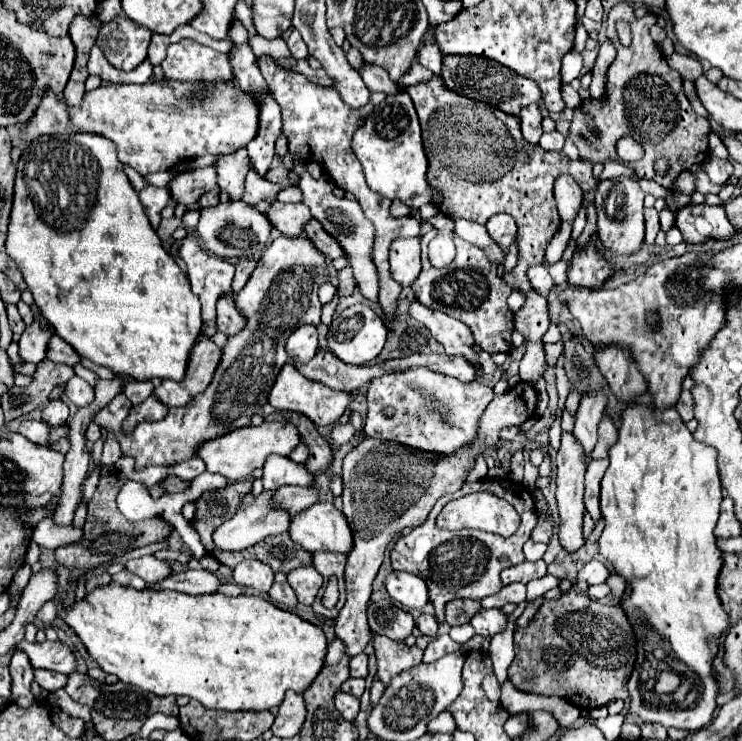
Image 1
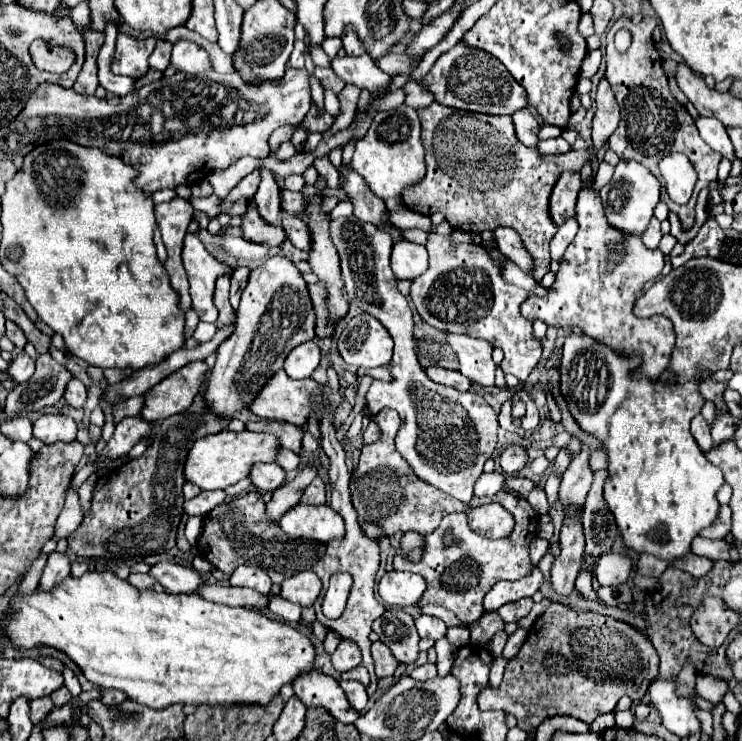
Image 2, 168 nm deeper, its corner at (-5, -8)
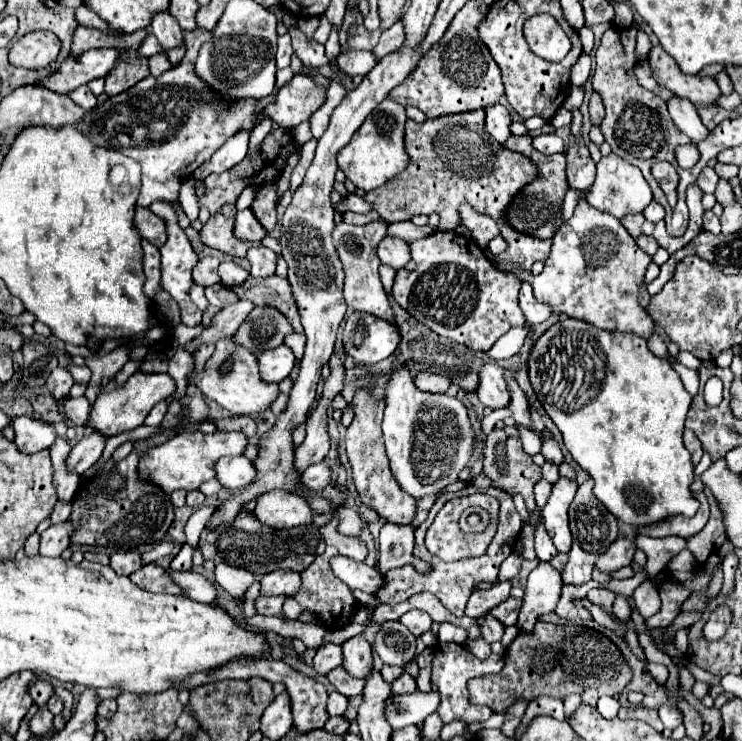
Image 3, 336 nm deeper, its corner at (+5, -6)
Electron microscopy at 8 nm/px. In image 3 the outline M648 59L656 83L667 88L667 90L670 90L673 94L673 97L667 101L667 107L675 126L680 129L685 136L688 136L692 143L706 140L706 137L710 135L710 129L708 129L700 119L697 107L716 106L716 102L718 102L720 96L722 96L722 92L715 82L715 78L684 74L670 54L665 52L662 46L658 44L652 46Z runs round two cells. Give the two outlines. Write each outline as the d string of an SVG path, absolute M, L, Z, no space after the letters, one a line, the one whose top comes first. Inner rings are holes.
M653 45L648 59L656 83L670 90L673 96L685 98L696 107L716 106L722 96L715 78L684 74L662 46Z
M673 96L667 101L667 107L675 126L688 136L692 143L702 142L710 135L710 129L700 119L696 105L689 100Z

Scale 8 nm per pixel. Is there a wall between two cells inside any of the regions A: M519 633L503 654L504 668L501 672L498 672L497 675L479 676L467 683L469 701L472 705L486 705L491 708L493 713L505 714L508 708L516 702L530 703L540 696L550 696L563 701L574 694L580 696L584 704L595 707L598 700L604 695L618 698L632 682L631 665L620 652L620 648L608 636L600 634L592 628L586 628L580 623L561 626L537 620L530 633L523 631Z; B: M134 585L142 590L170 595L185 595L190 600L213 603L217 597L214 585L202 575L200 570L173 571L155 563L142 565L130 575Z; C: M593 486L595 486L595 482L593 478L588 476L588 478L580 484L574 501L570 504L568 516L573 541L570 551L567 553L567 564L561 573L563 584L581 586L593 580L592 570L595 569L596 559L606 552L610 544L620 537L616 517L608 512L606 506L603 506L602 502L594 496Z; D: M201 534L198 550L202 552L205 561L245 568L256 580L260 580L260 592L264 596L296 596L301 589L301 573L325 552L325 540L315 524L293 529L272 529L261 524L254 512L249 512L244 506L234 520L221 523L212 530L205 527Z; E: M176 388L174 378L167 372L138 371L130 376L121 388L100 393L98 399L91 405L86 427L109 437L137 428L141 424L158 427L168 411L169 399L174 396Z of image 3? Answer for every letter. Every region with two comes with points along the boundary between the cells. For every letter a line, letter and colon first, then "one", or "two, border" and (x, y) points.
A: one
B: two, border (166, 569), (167, 575), (180, 588), (183, 594)
C: one
D: two, border (300, 573), (288, 569), (275, 569), (265, 573), (259, 579)
E: two, border (168, 401), (162, 399), (146, 415), (143, 423)

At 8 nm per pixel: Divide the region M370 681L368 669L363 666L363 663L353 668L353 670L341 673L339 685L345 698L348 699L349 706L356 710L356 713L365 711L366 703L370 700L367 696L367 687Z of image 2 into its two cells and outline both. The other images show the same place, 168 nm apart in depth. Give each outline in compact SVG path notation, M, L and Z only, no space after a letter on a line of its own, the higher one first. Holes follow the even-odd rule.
M361 663L359 666L356 666L356 668L353 668L353 670L341 673L341 680L354 680L360 682L361 686L368 687L371 678L368 669L363 666L363 663Z
M341 680L339 685L344 692L345 698L348 699L349 706L356 710L356 713L365 711L366 703L370 700L367 696L367 687L361 686L360 682L354 680Z

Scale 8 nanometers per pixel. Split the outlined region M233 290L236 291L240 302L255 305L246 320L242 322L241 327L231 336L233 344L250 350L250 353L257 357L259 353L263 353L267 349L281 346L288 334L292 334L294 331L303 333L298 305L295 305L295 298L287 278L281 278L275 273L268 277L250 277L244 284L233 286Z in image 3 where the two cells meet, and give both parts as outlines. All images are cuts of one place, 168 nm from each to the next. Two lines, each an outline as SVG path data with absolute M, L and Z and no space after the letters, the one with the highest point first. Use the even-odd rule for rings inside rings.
M277 274L268 277L250 277L244 284L233 286L240 302L254 303L257 306L271 305L290 320L294 331L303 333L298 305L291 292L290 282Z
M255 305L241 327L231 337L233 344L250 350L250 353L257 357L267 349L281 346L284 338L293 332L290 320L287 320L276 307Z

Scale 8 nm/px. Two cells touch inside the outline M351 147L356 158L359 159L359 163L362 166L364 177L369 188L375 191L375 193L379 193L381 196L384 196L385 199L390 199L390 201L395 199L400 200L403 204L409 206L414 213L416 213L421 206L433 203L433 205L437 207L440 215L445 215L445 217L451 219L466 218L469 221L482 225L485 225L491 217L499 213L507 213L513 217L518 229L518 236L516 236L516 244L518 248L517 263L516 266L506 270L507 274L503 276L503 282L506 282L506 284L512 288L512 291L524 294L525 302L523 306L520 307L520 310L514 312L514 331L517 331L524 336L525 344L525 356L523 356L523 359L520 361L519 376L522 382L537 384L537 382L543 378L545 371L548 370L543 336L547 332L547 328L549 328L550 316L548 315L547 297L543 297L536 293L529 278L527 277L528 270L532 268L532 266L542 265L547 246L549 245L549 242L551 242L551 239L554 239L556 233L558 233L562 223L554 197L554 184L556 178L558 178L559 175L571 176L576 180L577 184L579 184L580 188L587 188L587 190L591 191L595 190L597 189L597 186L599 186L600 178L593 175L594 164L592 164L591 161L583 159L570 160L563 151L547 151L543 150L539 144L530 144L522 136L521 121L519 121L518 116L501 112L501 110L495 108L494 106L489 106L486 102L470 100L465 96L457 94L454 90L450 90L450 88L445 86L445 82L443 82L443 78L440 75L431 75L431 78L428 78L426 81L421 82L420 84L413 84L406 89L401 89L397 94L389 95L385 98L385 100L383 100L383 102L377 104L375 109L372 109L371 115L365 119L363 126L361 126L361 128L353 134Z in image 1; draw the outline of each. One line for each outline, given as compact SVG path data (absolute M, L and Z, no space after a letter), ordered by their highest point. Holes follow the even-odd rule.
M431 75L420 84L413 84L406 88L413 102L422 132L422 142L428 158L429 167L427 180L438 190L433 205L437 207L440 215L451 219L466 218L469 221L485 225L491 217L499 213L510 214L516 221L518 248L516 266L506 270L503 282L524 294L525 302L520 310L514 312L514 331L524 336L525 356L520 361L519 376L522 382L537 384L545 371L548 370L545 358L545 342L543 336L549 328L550 316L548 315L547 297L538 295L529 278L528 270L532 266L542 265L547 246L551 239L558 233L562 220L559 217L556 200L554 197L554 184L559 175L571 176L580 188L595 190L599 186L600 178L593 175L591 161L578 159L570 160L563 151L543 150L539 144L530 144L521 133L521 121L518 116L501 112L486 102L478 102L457 94L445 86L440 75Z
M406 89L387 96L372 109L363 126L353 134L351 147L359 159L369 188L375 193L390 201L400 200L414 213L421 206L434 202L438 190L427 180L429 162L423 147L418 114Z

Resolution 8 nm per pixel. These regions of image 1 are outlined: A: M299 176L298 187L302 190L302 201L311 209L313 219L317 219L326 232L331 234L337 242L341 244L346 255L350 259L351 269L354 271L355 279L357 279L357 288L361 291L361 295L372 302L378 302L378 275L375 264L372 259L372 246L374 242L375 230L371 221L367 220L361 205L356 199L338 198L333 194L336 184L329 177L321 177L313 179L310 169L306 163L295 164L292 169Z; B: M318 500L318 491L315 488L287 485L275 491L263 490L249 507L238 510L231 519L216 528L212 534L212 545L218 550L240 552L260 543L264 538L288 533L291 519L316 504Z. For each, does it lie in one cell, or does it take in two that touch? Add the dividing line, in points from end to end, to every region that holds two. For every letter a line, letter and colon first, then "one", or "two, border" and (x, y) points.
A: one
B: two, border (274, 491), (271, 495), (270, 505), (273, 508), (280, 508), (290, 519)

